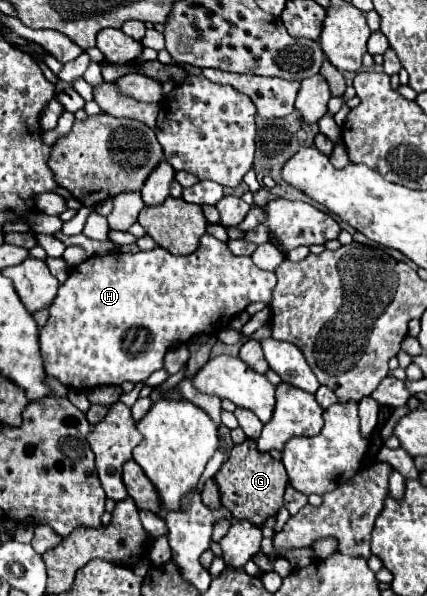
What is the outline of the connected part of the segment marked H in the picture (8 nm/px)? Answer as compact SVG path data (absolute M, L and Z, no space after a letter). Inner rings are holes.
M203 235L201 247L191 255L171 255L157 247L135 255L113 251L89 257L71 271L49 305L49 319L39 331L39 339L43 339L45 371L77 391L89 391L97 385L121 385L125 381L141 383L163 367L163 357L169 347L187 343L193 335L219 333L235 315L245 311L249 303L269 303L275 285L275 273L263 273L251 257L233 255L225 243L211 239L211 235Z

